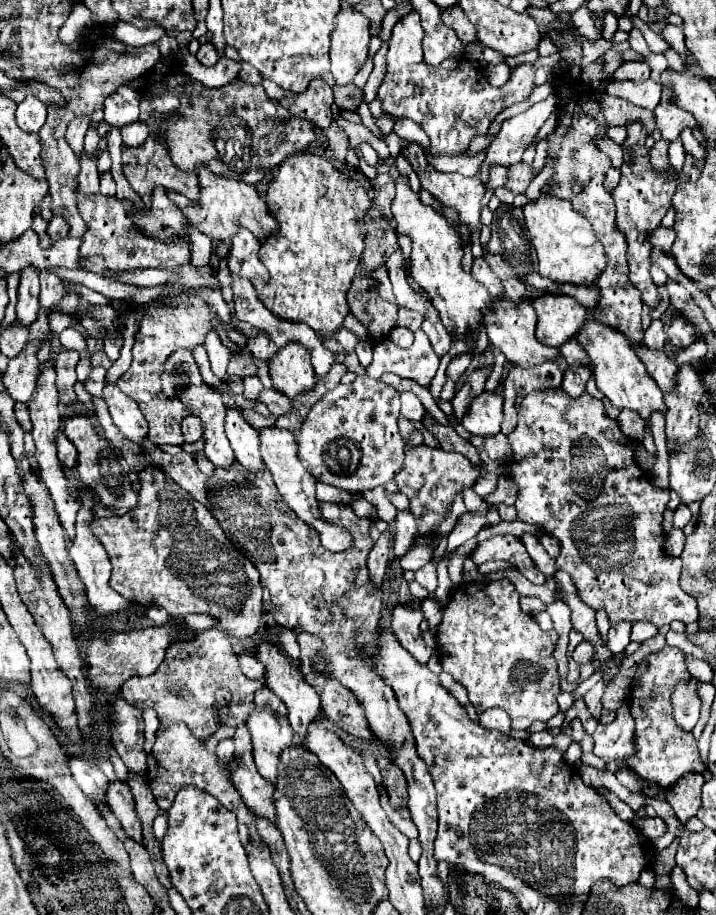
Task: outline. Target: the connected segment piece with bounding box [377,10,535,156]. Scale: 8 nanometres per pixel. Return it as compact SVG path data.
M419 12L405 14L391 32L387 74L379 86L377 96L383 102L383 112L393 118L411 118L431 140L433 156L461 154L469 148L471 140L485 134L491 122L511 104L529 100L535 90L535 64L517 64L509 72L509 80L503 86L491 86L485 72L475 68L465 56L463 60L451 58L447 66L429 66L423 62L423 26Z

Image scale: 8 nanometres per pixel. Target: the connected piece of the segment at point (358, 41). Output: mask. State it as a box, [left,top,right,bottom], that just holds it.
[331,2,369,84]

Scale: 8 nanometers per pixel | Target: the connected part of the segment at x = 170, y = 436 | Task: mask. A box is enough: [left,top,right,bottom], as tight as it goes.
[117,287,213,444]

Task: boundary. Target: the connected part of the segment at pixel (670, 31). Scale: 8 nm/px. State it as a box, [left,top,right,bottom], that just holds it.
[661,24,691,70]

